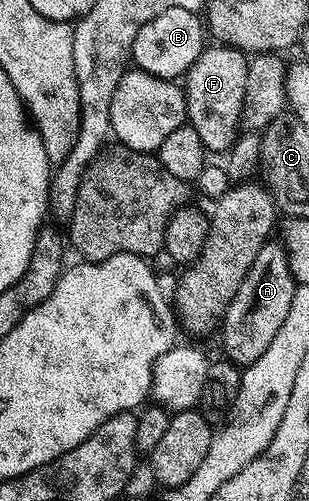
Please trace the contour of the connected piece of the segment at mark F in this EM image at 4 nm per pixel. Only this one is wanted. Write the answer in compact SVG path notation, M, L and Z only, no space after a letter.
M212 43L202 51L202 55L198 55L183 78L182 88L188 108L187 124L198 131L209 154L226 154L237 139L241 128L240 116L245 98L248 63L249 58L239 49L223 43Z

